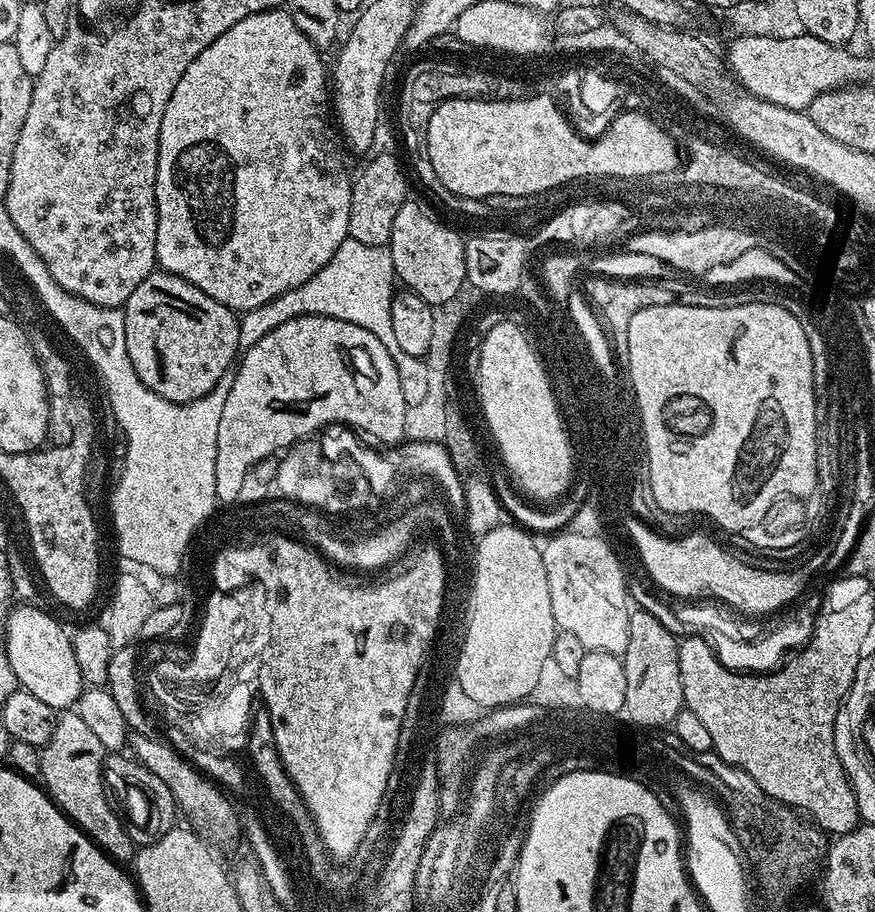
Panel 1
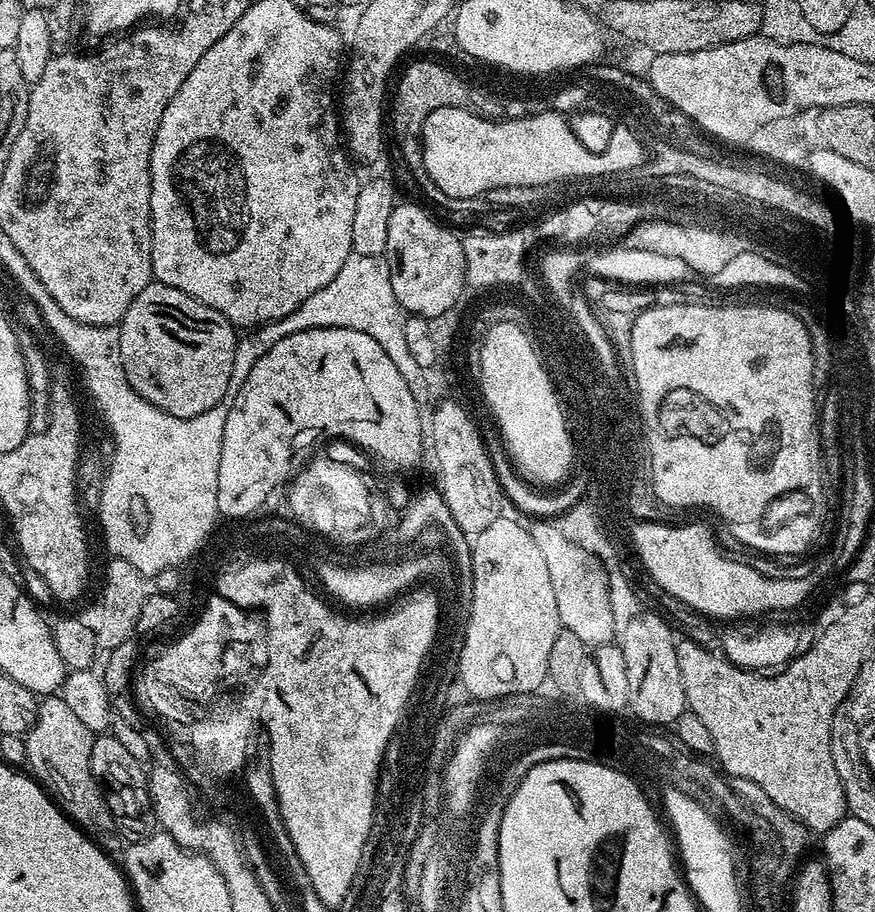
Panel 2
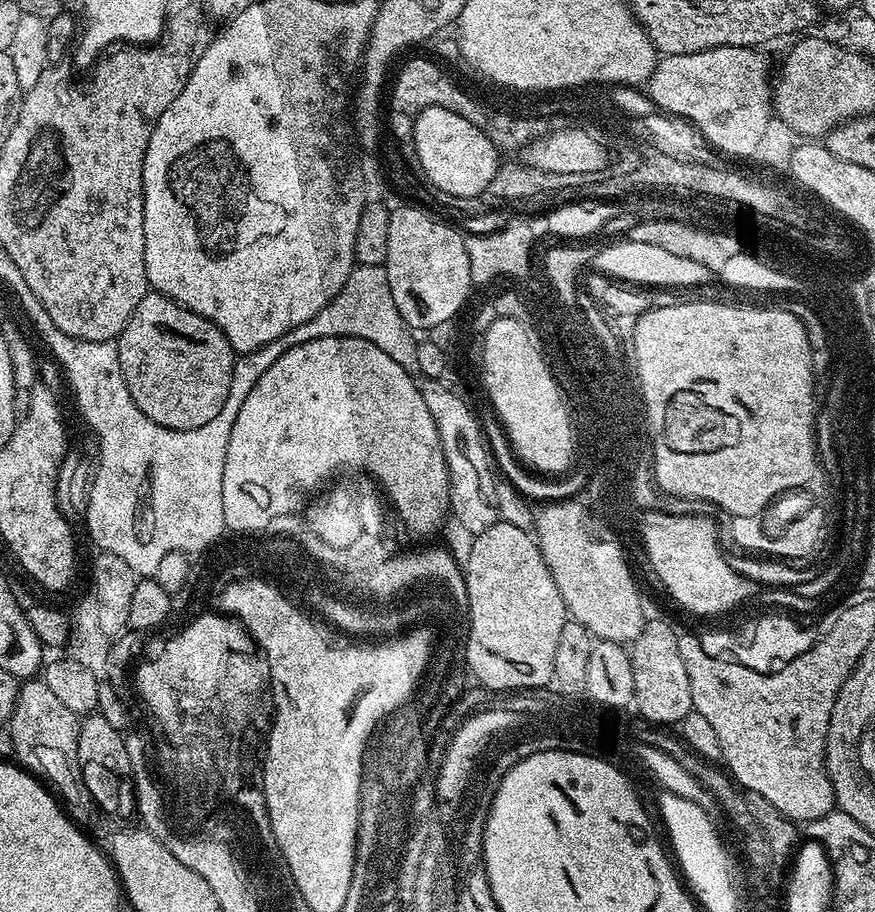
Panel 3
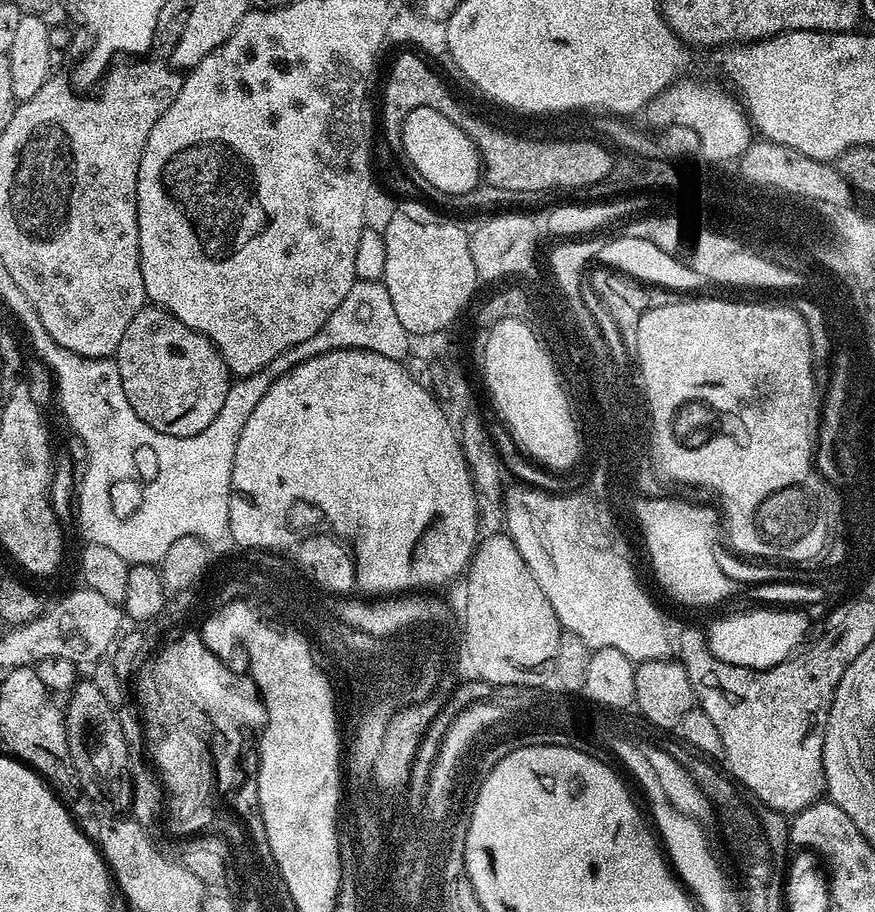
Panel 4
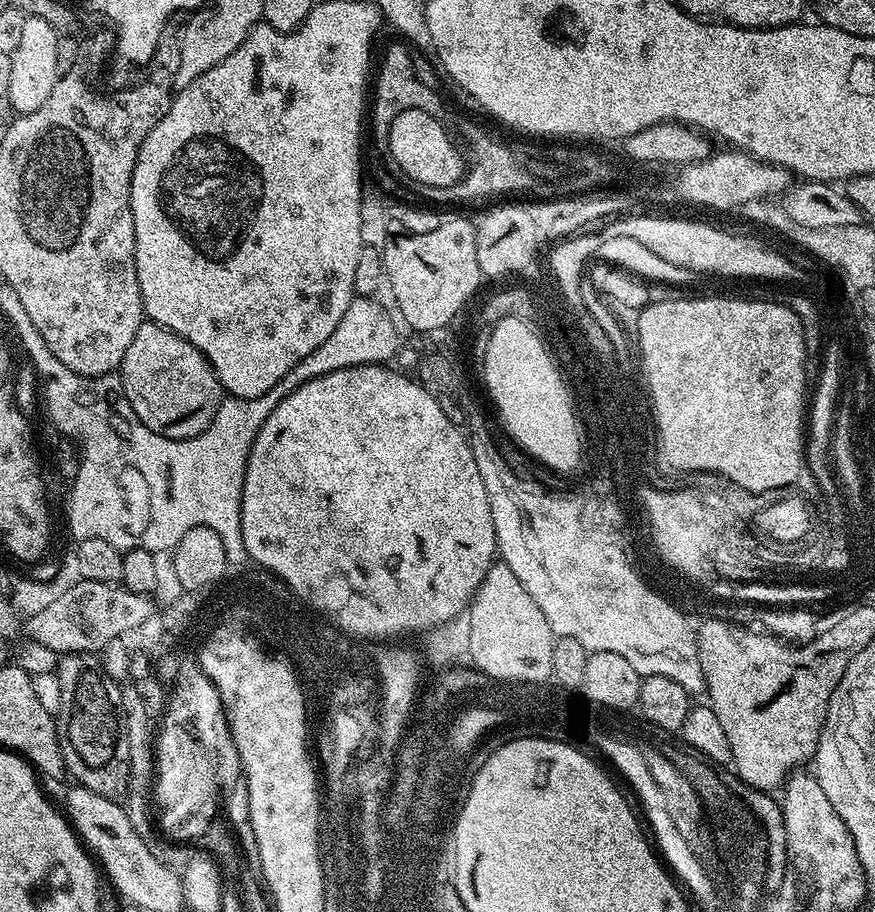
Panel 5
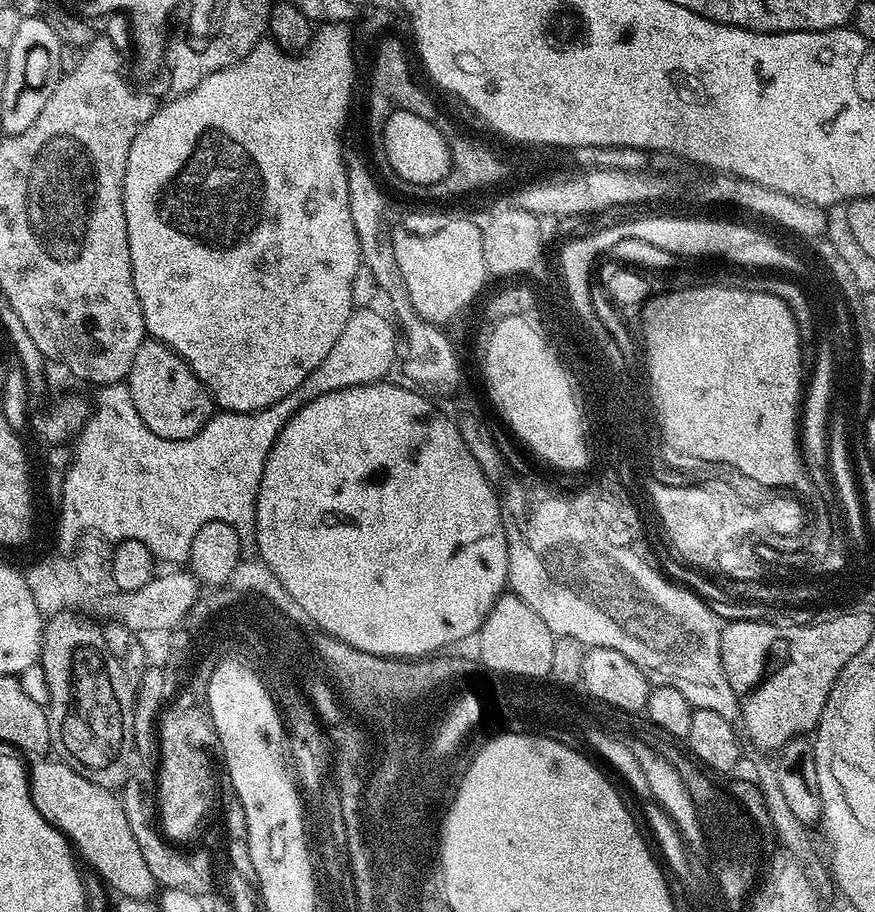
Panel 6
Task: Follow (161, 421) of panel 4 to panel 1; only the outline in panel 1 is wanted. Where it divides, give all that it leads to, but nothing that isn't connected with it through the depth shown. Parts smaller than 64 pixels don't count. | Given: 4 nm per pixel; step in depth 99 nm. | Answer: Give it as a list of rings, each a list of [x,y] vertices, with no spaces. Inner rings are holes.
[[[163,270],[151,272],[130,294],[122,311],[126,354],[130,354],[134,374],[154,394],[175,404],[189,404],[210,394],[242,348],[237,313],[214,302],[210,294],[202,294],[198,286]]]

